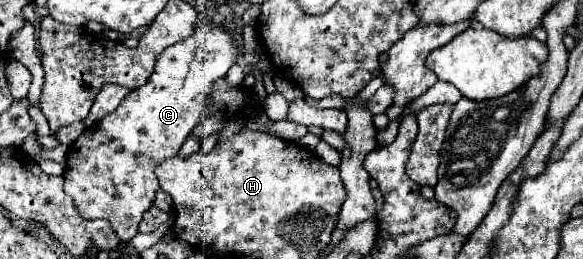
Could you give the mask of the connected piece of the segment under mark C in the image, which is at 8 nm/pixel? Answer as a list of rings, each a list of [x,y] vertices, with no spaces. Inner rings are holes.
[[[200,23],[190,39],[184,39],[168,47],[154,67],[150,79],[130,91],[116,111],[106,115],[102,121],[86,127],[82,135],[68,147],[66,171],[64,171],[64,191],[74,199],[78,211],[86,219],[106,219],[114,227],[120,241],[130,241],[138,233],[142,215],[152,207],[154,195],[160,189],[154,169],[158,163],[176,155],[188,133],[202,121],[206,109],[206,95],[210,87],[222,79],[228,69],[236,63],[236,43],[224,29]]]

